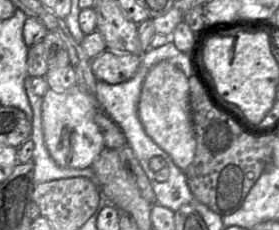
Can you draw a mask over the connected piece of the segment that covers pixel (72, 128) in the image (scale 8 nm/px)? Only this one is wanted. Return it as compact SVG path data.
M75 85L63 92L48 89L42 97L42 131L45 146L57 165L64 168L90 167L105 148L102 134L94 122L98 110L95 96Z

